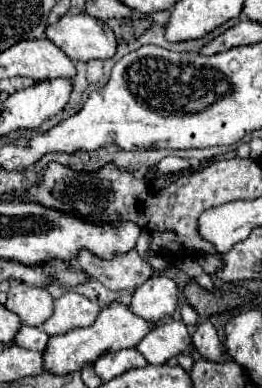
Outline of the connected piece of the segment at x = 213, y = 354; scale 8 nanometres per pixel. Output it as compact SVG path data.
M203 321L201 325L197 325L197 331L193 333L193 345L199 351L199 355L209 361L223 361L225 359L217 331L209 321Z

